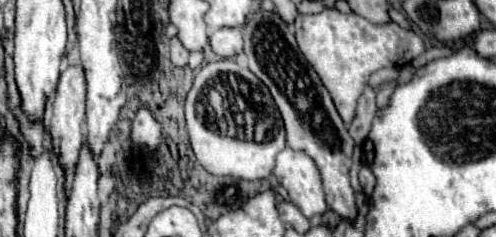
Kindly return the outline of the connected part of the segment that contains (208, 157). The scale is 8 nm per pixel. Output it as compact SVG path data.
M220 60L202 66L186 98L186 126L198 164L214 176L232 176L240 180L268 178L272 174L276 154L286 146L282 118L268 88L248 68L238 66L236 60Z

